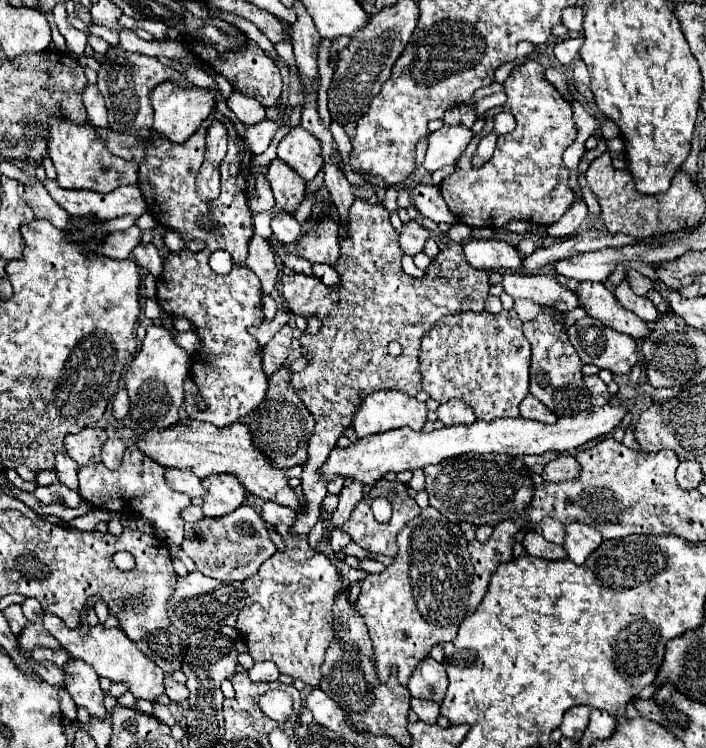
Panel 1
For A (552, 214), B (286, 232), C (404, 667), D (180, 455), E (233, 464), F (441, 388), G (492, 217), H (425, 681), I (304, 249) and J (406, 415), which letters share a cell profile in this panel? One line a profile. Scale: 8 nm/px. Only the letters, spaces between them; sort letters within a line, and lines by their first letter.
A G
B
C
D E
F
H
I
J

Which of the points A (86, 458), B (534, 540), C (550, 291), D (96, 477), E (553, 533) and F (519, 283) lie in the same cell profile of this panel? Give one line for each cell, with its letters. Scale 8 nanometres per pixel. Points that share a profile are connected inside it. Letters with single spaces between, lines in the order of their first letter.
A
B
C F
D
E

